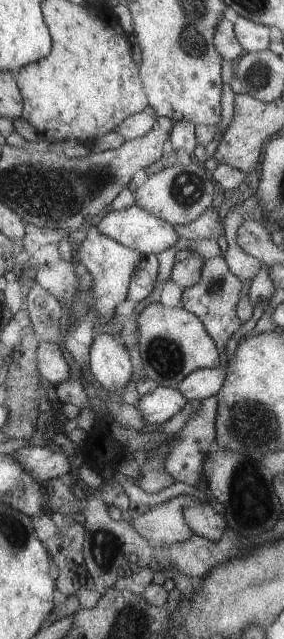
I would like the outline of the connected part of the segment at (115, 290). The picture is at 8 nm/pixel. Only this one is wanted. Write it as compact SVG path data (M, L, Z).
M91 225L91 229L85 232L82 242L75 261L81 262L92 273L93 286L89 293L91 309L95 310L100 318L109 321L115 315L117 307L125 303L133 272L141 263L144 254L107 237L94 225Z

